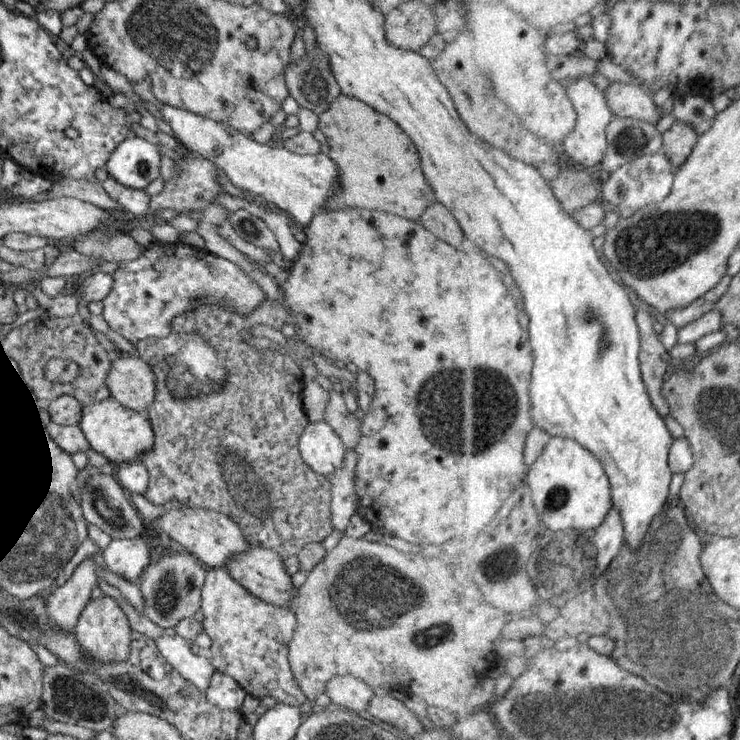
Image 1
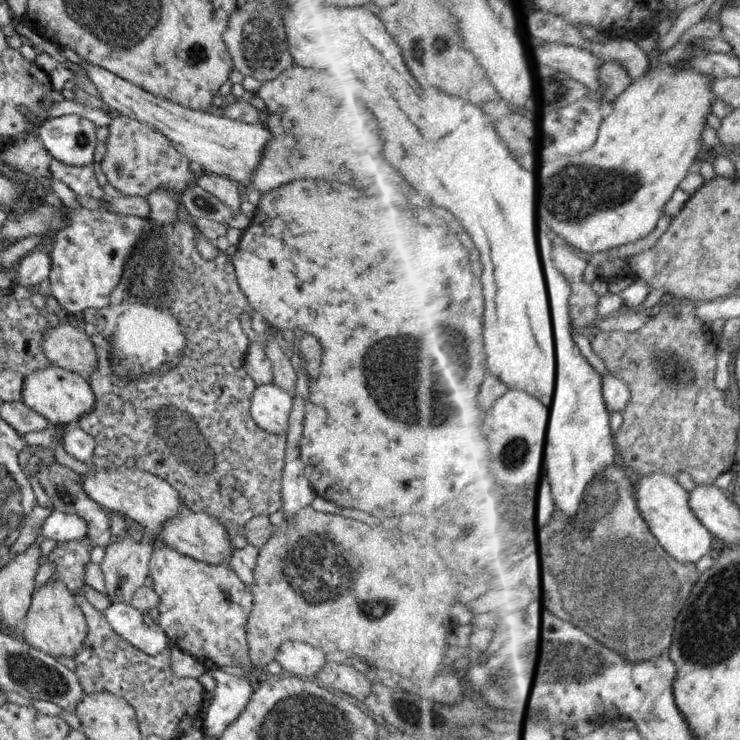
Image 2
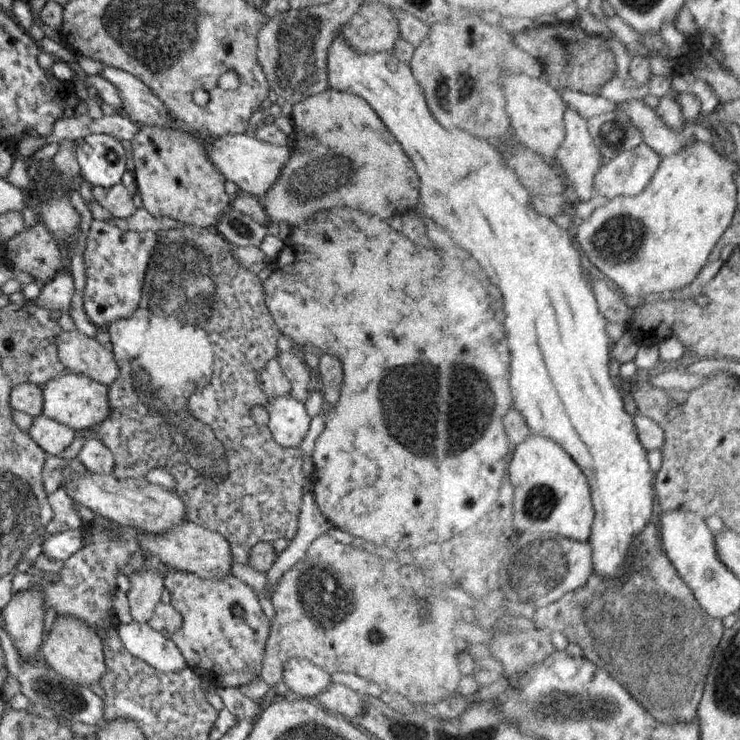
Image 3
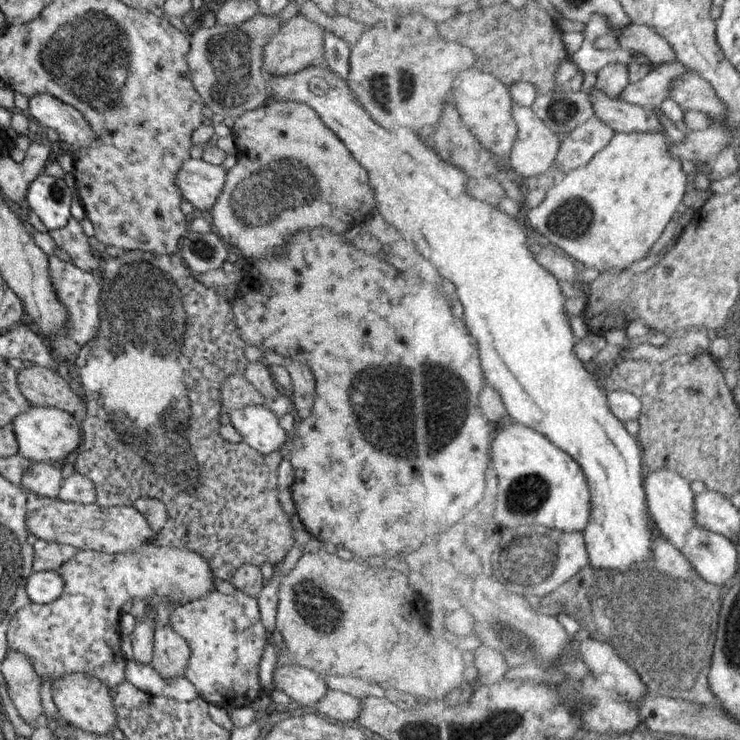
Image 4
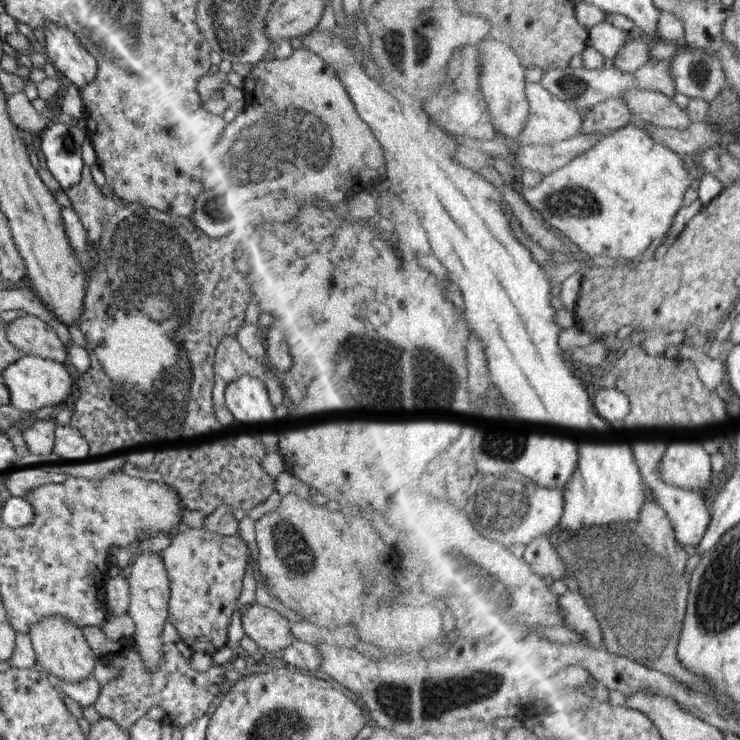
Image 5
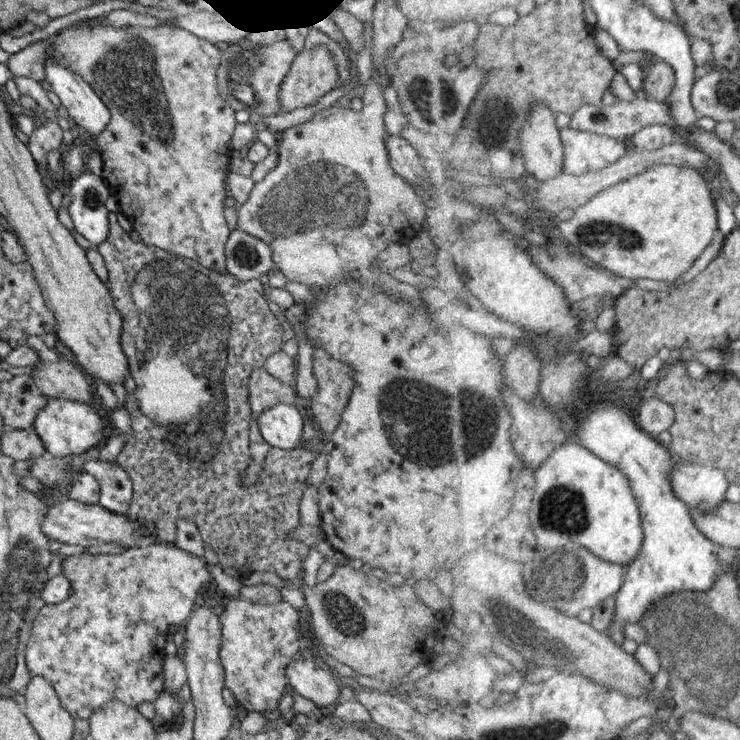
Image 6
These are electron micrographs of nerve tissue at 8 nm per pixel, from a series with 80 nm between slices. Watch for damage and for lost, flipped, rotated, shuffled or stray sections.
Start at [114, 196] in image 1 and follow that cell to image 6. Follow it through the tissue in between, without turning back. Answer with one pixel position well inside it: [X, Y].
[191, 337]

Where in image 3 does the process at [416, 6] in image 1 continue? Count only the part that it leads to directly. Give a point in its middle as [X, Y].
[375, 28]

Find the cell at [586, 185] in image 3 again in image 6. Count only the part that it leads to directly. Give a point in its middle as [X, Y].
[586, 153]

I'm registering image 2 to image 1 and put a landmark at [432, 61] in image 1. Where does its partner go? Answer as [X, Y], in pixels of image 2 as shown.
[381, 15]

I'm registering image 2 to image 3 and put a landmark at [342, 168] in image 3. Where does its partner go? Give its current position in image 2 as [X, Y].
[312, 143]

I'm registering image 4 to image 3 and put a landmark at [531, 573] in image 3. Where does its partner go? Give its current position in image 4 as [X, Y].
[525, 562]

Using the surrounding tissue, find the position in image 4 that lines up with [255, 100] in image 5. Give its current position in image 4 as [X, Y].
[246, 148]

